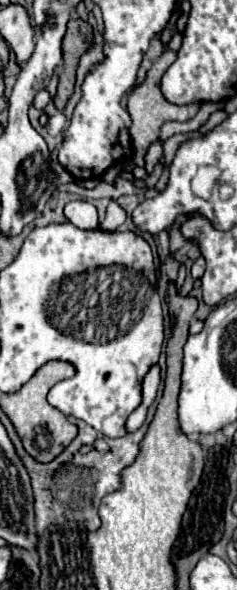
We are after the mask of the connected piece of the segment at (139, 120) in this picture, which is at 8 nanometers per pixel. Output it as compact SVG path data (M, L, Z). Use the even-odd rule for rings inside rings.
M166 48L166 52L162 52L162 56L152 64L146 80L142 86L134 88L132 94L128 96L128 112L130 112L130 118L132 118L132 128L130 128L130 134L132 134L132 146L134 146L134 164L136 166L144 166L144 156L148 152L148 146L152 142L158 140L160 136L160 128L164 122L168 120L190 120L198 108L200 108L200 102L196 104L186 104L186 106L176 106L172 102L168 102L162 92L160 92L160 80L162 80L162 74L168 70L168 66L176 60L176 52L172 52L170 48Z

